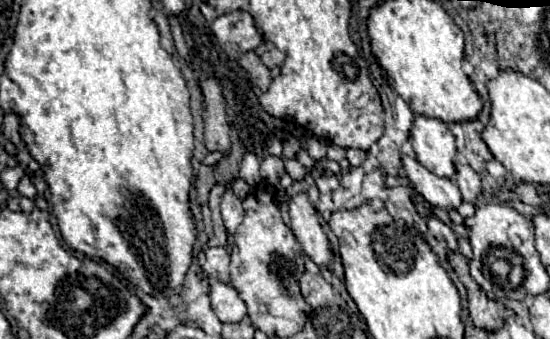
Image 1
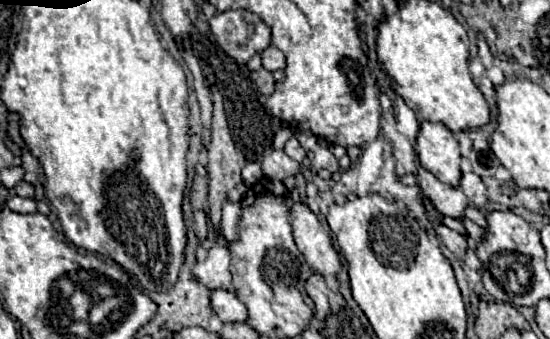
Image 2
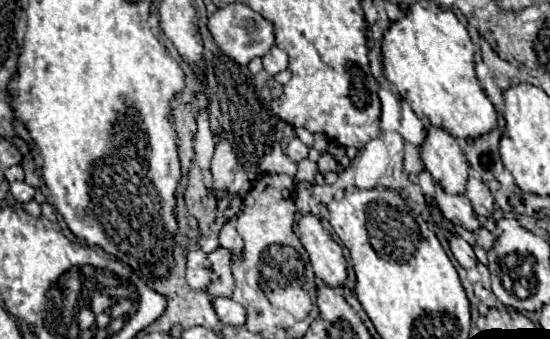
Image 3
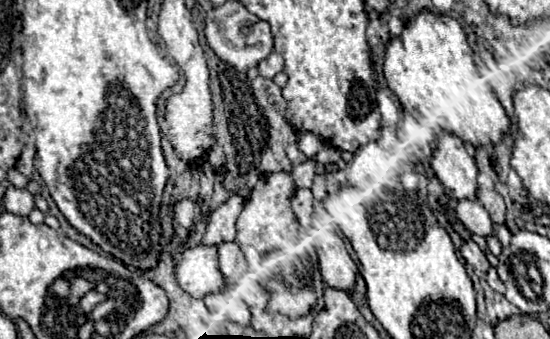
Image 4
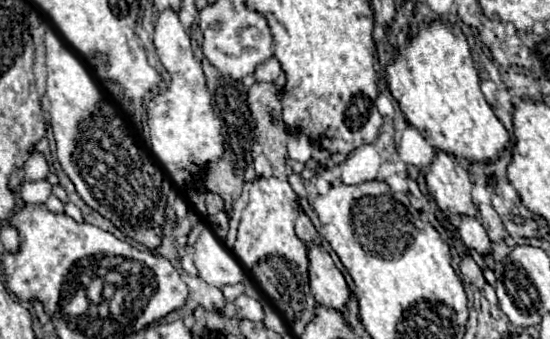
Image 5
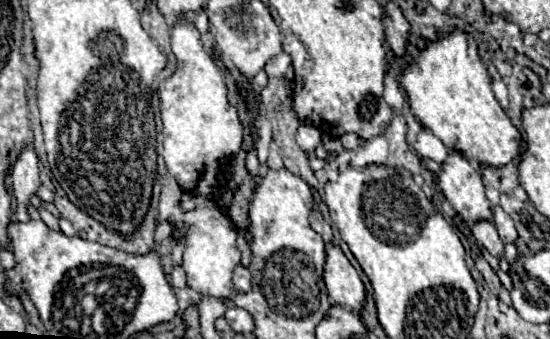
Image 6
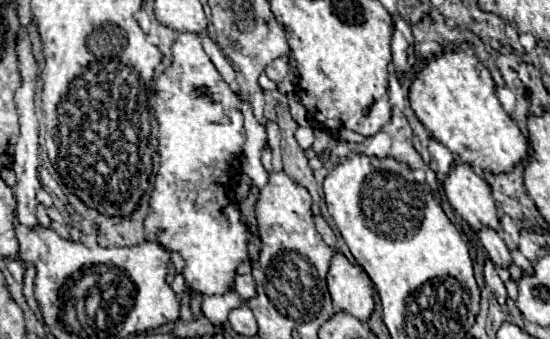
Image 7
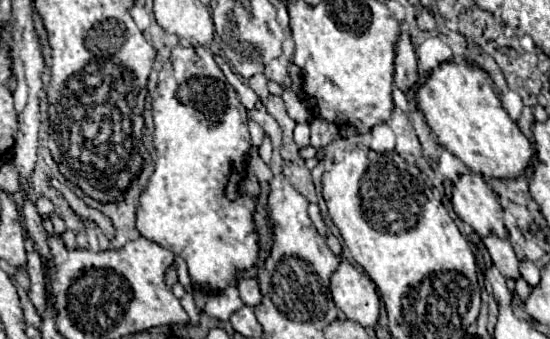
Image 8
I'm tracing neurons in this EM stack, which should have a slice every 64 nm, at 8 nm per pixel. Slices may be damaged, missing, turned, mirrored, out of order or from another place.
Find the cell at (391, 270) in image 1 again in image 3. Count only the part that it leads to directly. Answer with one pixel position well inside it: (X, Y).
(406, 283)

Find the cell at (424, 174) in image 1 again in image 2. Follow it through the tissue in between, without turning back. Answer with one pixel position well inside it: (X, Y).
(450, 202)

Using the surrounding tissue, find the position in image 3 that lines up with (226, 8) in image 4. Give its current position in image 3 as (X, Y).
(230, 5)

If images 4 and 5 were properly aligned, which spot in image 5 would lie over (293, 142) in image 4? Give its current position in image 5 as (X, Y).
(286, 148)

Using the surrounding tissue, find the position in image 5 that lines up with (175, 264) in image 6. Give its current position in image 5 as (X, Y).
(186, 255)

